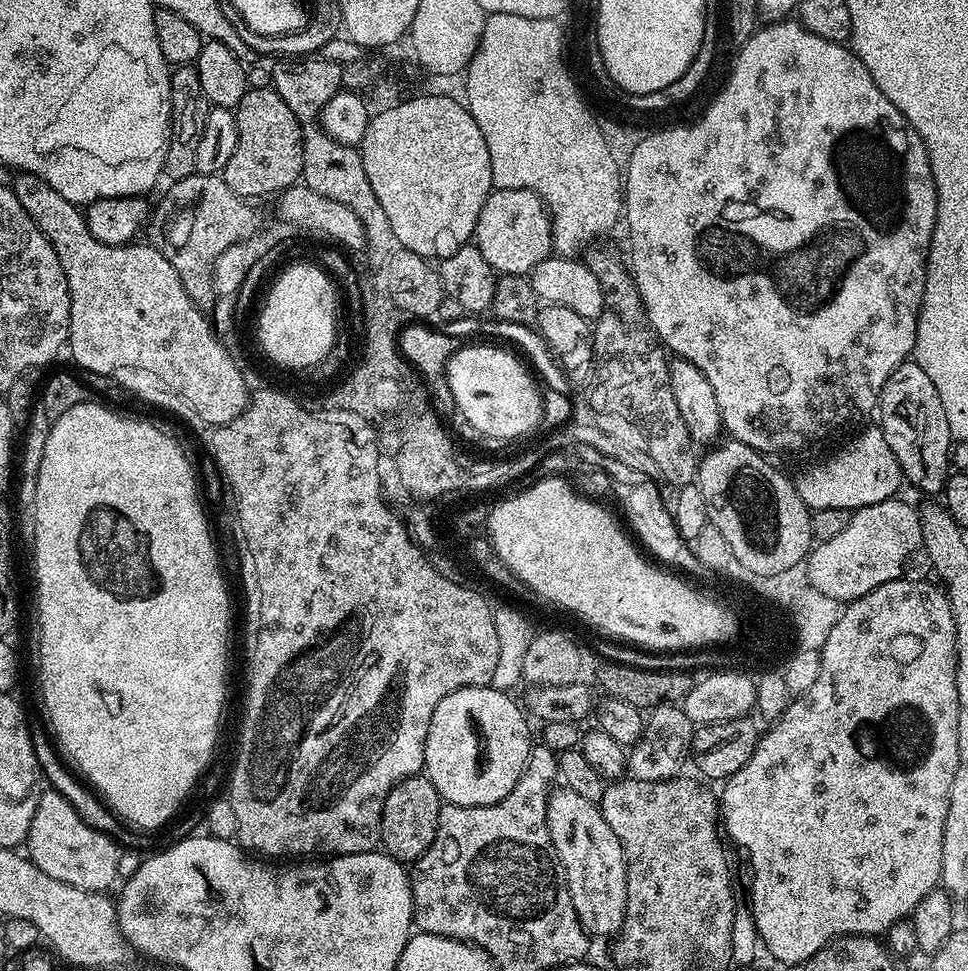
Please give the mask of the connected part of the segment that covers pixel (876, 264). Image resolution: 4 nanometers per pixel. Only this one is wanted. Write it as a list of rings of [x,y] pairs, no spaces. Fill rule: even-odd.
[[[789,18],[765,23],[757,27],[743,44],[739,51],[735,53],[730,64],[735,69],[735,76],[732,76],[731,84],[728,84],[727,91],[716,101],[715,108],[708,112],[708,117],[695,128],[685,128],[683,131],[666,132],[664,135],[654,136],[644,144],[636,148],[636,155],[628,162],[628,173],[624,177],[624,183],[628,186],[629,205],[623,209],[622,216],[628,220],[628,240],[632,243],[632,260],[630,259],[630,271],[632,279],[636,281],[636,289],[644,303],[644,309],[648,315],[648,320],[652,323],[652,329],[656,331],[661,344],[673,357],[689,360],[706,374],[706,379],[710,381],[710,387],[714,389],[714,398],[718,398],[718,410],[722,414],[724,423],[723,431],[731,439],[742,442],[750,446],[753,450],[761,454],[773,454],[772,452],[796,452],[799,448],[807,446],[811,440],[816,440],[827,428],[832,428],[835,424],[844,424],[851,416],[856,416],[859,412],[868,412],[877,407],[877,400],[880,391],[884,387],[886,380],[890,377],[897,366],[913,355],[912,347],[916,341],[916,319],[920,313],[920,302],[924,293],[924,274],[926,272],[926,262],[928,261],[928,246],[930,238],[934,232],[934,222],[936,221],[936,187],[932,181],[932,167],[928,162],[928,151],[918,138],[914,129],[908,127],[906,118],[882,94],[882,90],[870,78],[868,65],[863,64],[851,47],[844,44],[826,42],[826,38],[818,38],[816,34],[810,34],[810,30],[802,27],[799,19]]]

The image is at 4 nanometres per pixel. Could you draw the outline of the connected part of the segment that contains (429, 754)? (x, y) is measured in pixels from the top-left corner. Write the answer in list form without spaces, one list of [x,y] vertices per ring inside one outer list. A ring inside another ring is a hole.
[[[491,686],[463,688],[446,694],[446,698],[434,706],[434,718],[430,718],[430,730],[426,734],[423,771],[438,790],[441,801],[458,806],[490,806],[502,802],[502,798],[514,790],[518,778],[522,778],[522,770],[528,765],[534,739],[528,733],[529,717],[525,709],[521,705],[520,709],[512,698],[509,693]]]

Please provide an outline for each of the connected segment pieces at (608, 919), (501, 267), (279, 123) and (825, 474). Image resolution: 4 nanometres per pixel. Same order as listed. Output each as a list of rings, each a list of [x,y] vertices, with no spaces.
[[[553,787],[548,793],[546,826],[550,830],[550,842],[556,851],[568,893],[574,902],[578,922],[589,937],[615,937],[626,914],[628,867],[622,842],[618,842],[606,818],[602,818],[599,804],[574,794],[574,790],[569,788]]]
[[[496,188],[486,198],[482,214],[478,214],[474,243],[493,272],[528,276],[540,262],[553,255],[550,217],[544,201],[529,188]]]
[[[269,86],[249,87],[234,111],[238,146],[234,146],[234,155],[222,173],[226,186],[245,198],[283,194],[304,175],[304,129],[294,110]]]
[[[872,426],[854,437],[837,456],[822,461],[809,476],[795,477],[794,483],[802,502],[810,510],[824,507],[855,510],[893,499],[902,485],[902,475],[898,459],[887,446],[882,430]]]

